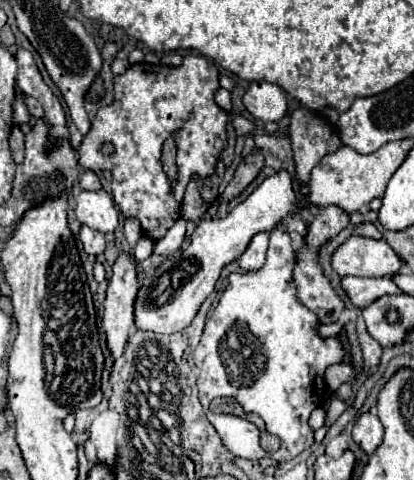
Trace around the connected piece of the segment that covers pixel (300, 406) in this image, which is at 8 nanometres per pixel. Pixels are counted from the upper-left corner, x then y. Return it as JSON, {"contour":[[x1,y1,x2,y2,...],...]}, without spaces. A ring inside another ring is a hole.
{"contour":[[273,229,269,235,265,265,259,271,231,273,227,277,225,291,195,349,195,365,199,369,199,401,233,457,253,461,269,457,285,463,313,445,313,429,307,419,323,401,325,367,341,363,345,351,337,337,321,339,317,335,317,315,297,299,293,283,297,259,289,235,281,229],[215,397,233,397,245,413,259,415,265,421,265,429,281,439,281,447,275,453,265,453,259,445,259,429,251,421,209,409]]}

